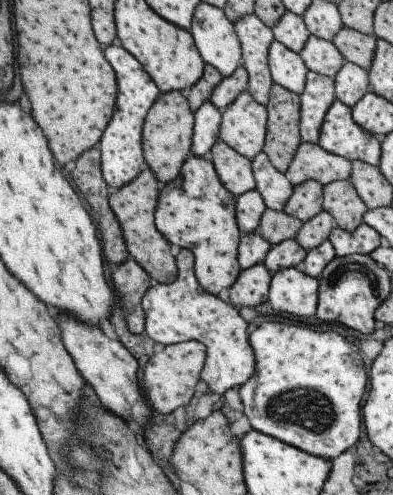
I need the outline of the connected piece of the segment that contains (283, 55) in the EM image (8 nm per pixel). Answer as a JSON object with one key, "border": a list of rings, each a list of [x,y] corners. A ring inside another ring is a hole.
{"border":[[[274,39],[269,46],[268,58],[274,83],[301,95],[306,86],[309,69],[300,54]]]}

